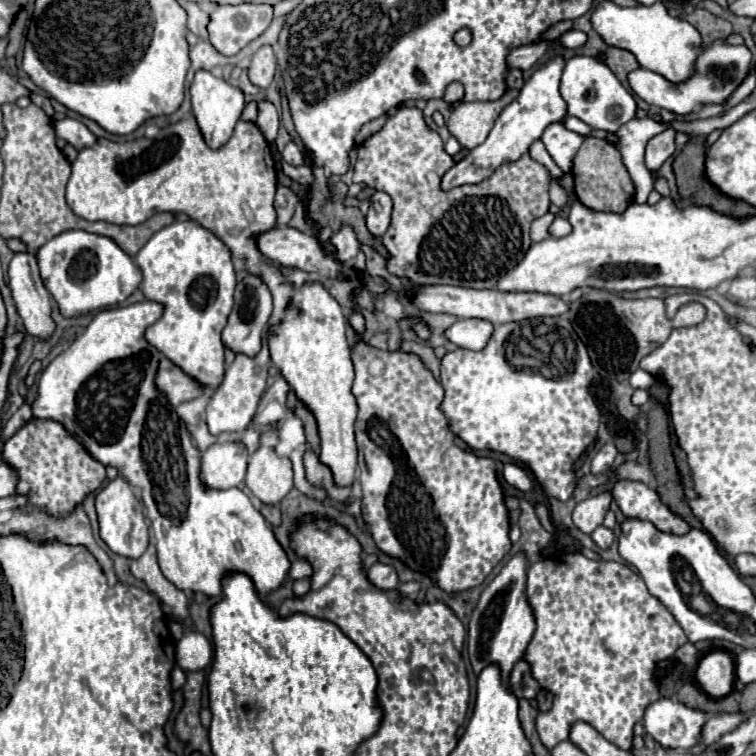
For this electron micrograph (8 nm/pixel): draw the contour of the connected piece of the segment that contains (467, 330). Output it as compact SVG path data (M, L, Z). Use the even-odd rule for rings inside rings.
M458 320L446 330L446 338L458 346L480 350L486 346L492 334L492 324L484 320Z

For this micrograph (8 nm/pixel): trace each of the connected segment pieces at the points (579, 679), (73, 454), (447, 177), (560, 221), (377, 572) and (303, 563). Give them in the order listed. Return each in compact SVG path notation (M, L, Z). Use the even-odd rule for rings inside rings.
M579 551L554 552L532 564L528 568L524 594L536 618L536 632L528 644L524 660L538 684L554 694L552 708L536 718L542 744L552 750L558 742L568 738L568 730L574 722L584 720L612 744L630 750L634 736L632 726L642 718L646 706L660 698L658 686L652 678L654 664L672 656L676 648L686 642L682 626L658 598L648 594L644 580L628 566L590 560Z
M32 418L26 426L22 426L6 444L4 444L4 454L2 458L14 466L18 470L20 482L18 482L18 494L26 494L30 498L32 504L44 508L46 512L50 512L52 516L66 516L78 502L84 500L86 494L90 494L92 490L96 490L104 476L106 476L106 468L104 464L100 464L96 458L92 458L88 454L88 450L60 424L46 422L46 420L38 420Z
M554 58L554 60L546 62L542 68L538 68L532 74L532 78L528 78L524 82L520 96L510 106L504 108L500 118L496 120L494 128L490 130L488 138L480 146L468 150L468 154L462 160L458 160L450 170L444 172L444 176L440 178L440 188L452 190L452 188L466 186L466 184L480 184L482 180L492 176L502 164L514 162L514 160L522 158L524 154L528 154L528 148L532 146L532 142L540 140L546 126L560 122L566 116L566 102L560 94L562 70L564 70L562 58Z
M556 216L556 220L554 220L552 226L550 226L550 234L552 234L554 238L564 238L564 236L568 236L570 232L572 232L570 222L568 222L566 218L562 218L562 216Z
M374 564L370 570L368 570L368 580L380 588L380 590L394 590L398 586L398 576L396 576L396 570L392 566L386 566L386 564Z
M296 560L296 562L292 562L290 576L292 576L294 580L310 578L310 576L312 576L312 572L314 572L314 568L312 568L312 564L310 564L308 560Z

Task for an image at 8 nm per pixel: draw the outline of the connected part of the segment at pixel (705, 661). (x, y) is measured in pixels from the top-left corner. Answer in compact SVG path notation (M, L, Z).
M710 650L702 654L694 670L694 680L714 700L728 696L736 680L734 656L726 650Z

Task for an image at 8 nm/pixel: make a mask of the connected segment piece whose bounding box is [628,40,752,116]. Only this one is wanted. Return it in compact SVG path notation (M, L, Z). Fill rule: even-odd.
M718 40L700 54L696 62L696 74L680 86L672 86L666 78L660 78L656 72L650 72L644 68L632 70L628 74L628 84L644 102L684 116L684 114L690 114L696 106L718 104L728 100L730 94L742 84L742 80L750 72L750 64L752 64L752 54L746 46L732 46L732 44L726 44L724 40Z

